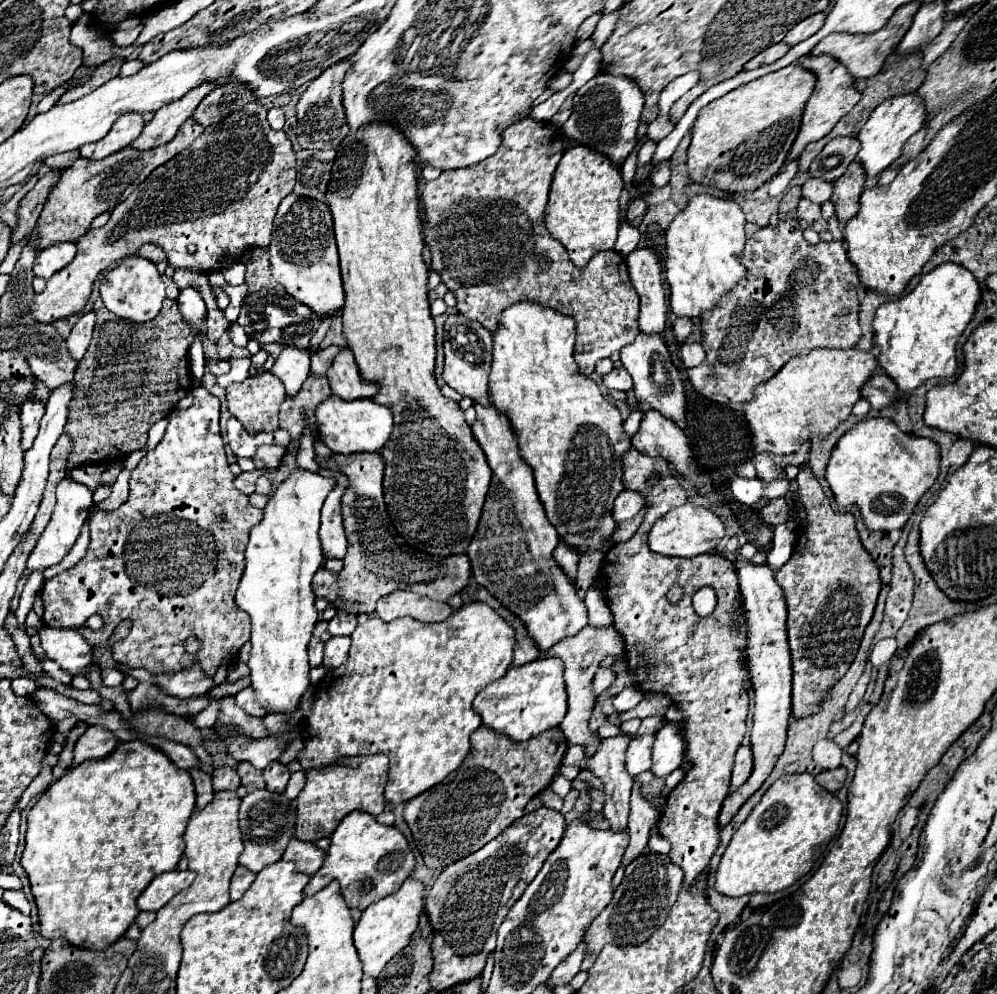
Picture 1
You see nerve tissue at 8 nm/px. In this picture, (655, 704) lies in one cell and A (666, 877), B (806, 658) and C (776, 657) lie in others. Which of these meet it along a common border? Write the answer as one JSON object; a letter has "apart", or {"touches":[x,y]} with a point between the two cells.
{"A":"apart","B":"apart","C":"apart"}

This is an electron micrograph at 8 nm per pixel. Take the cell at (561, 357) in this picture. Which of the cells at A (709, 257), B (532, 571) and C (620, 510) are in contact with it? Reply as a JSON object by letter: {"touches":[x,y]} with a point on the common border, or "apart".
{"A":"apart","B":{"touches":[531,470]},"C":{"touches":[613,506]}}

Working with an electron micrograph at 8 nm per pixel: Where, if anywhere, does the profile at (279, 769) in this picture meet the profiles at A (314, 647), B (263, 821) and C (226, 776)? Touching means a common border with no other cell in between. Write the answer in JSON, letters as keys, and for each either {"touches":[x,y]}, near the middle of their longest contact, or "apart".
{"A":"apart","B":{"touches":[273,791]},"C":"apart"}

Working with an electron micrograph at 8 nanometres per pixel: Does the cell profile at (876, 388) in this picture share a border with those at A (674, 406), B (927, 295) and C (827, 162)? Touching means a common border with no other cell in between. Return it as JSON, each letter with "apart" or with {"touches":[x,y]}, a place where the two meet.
{"A":"apart","B":{"touches":[894,384]},"C":"apart"}

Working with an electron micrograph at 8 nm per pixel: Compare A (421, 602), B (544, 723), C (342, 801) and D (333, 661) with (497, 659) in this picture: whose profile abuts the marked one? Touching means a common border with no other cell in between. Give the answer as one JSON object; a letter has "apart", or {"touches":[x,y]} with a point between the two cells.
{"A":{"touches":[413,619]},"B":{"touches":[481,690]},"C":{"touches":[362,754]},"D":{"touches":[346,657]}}

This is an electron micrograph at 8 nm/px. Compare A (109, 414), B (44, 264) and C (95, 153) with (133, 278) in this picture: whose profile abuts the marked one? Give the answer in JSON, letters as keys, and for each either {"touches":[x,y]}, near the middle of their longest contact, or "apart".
{"A":{"touches":[130,319]},"B":"apart","C":"apart"}

